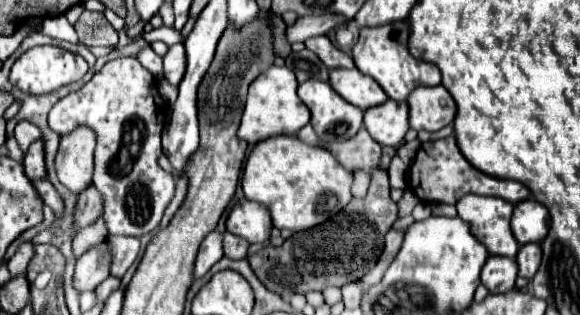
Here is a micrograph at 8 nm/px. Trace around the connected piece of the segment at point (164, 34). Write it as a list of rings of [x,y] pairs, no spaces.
[[[164,25],[158,29],[153,29],[148,33],[143,33],[143,38],[148,44],[160,40],[166,43],[167,46],[184,42],[180,31],[177,31],[174,28],[167,28]]]

